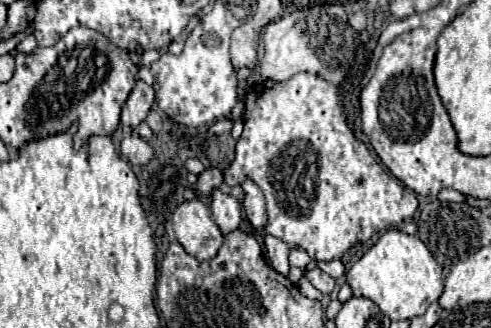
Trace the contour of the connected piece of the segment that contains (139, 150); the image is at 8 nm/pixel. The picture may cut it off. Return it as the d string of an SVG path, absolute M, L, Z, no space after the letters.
M131 135L125 137L121 141L121 155L131 163L131 165L145 165L151 157L153 157L153 149L149 147L149 143L145 139L141 139L139 135Z

